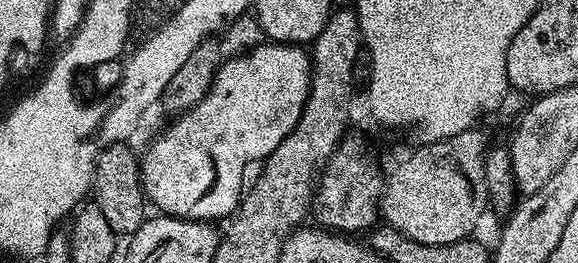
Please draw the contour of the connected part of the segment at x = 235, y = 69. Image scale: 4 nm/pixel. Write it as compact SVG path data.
M261 43L255 47L249 48L247 52L239 57L227 58L216 71L216 77L212 81L210 91L204 96L200 102L192 109L187 109L184 113L179 114L152 142L148 145L148 150L142 153L140 157L140 175L144 187L144 196L149 202L152 201L157 205L161 214L169 217L180 217L188 221L202 221L216 223L219 217L228 219L235 214L236 206L240 204L242 194L246 189L246 181L244 185L244 172L248 169L251 161L256 163L263 162L264 149L274 152L278 147L278 143L282 143L286 139L286 135L290 135L290 131L294 131L294 127L298 123L298 119L304 110L304 104L308 98L310 91L310 79L312 78L312 62L309 54L298 45L281 45L279 43Z

